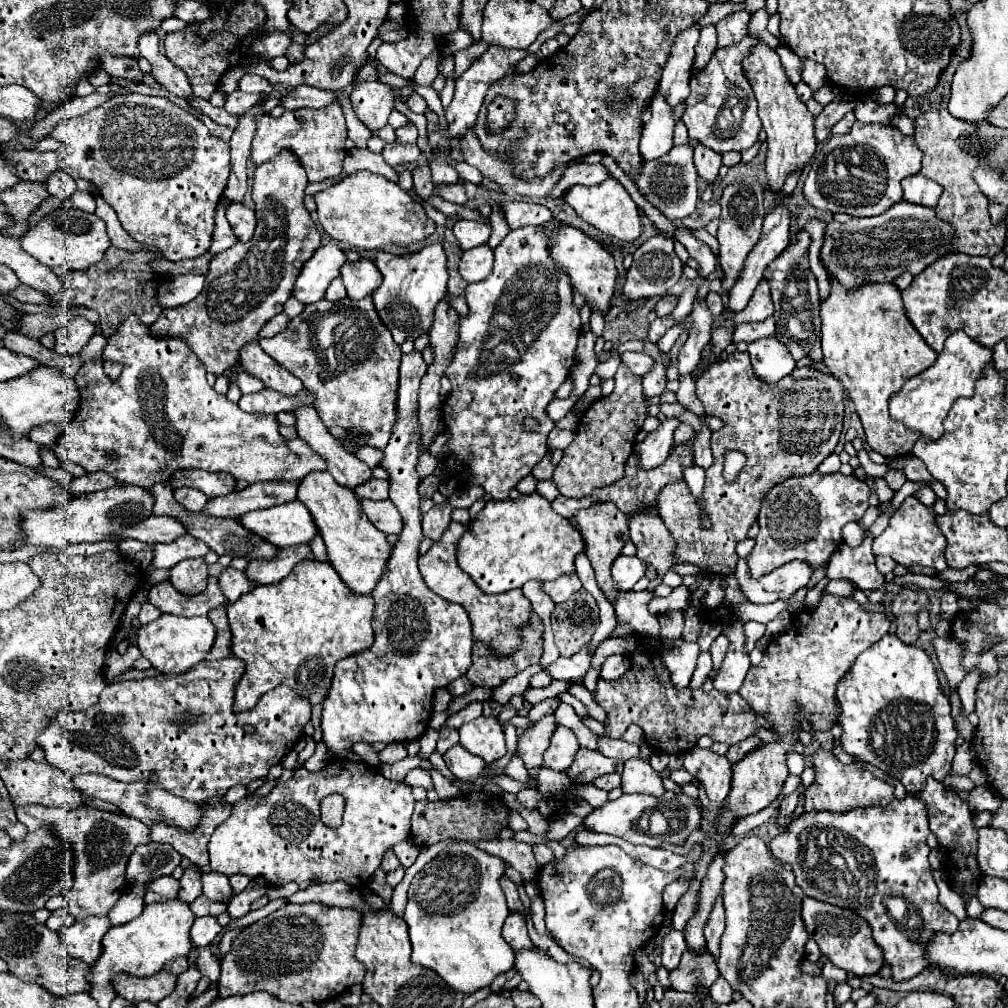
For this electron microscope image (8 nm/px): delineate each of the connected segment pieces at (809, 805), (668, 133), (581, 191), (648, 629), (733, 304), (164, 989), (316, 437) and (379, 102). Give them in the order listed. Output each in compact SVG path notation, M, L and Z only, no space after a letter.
M819 750L813 758L815 782L805 792L805 810L829 810L829 812L849 812L853 808L867 806L887 806L893 800L893 786L875 778L873 774L849 764L841 764L833 752Z
M655 94L649 108L651 108L651 120L643 124L639 150L645 160L655 160L673 148L675 120L671 106L663 102L663 94Z
M609 178L601 184L595 186L573 186L567 194L563 194L563 200L589 224L593 224L595 228L599 228L601 232L615 236L619 240L635 240L641 234L641 220L639 220L639 212L637 212L637 204L631 200L629 192L625 190L625 186L615 180Z
M619 592L613 600L617 624L630 626L644 640L660 641L660 624L657 616L649 614L647 602L651 592Z
M779 204L767 214L761 238L747 256L739 282L729 292L727 306L729 312L737 312L747 306L751 294L755 292L755 286L763 276L763 270L767 268L767 262L771 262L771 258L777 258L787 248L787 244L789 244L789 208L785 204Z
M165 970L147 978L135 978L131 974L115 974L115 992L131 1004L139 1004L141 1000L159 1002L167 994L173 992L177 978Z
M297 406L293 414L297 418L295 426L299 438L307 442L311 450L315 450L319 456L325 458L327 470L339 484L355 488L371 478L369 466L363 464L357 456L345 452L339 438L331 436L327 426L323 426L323 420L319 418L313 406Z
M369 60L357 72L357 88L351 92L351 104L357 118L375 134L387 126L387 118L393 110L393 92L389 86L377 82L377 72Z

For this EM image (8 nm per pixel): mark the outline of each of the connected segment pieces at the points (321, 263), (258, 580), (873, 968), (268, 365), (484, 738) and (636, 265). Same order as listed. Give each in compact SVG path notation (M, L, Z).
M325 244L315 250L315 254L305 262L305 268L297 276L293 296L311 304L323 298L329 282L339 276L339 268L345 264L345 254L335 244Z
M295 546L281 550L281 554L275 560L253 560L247 564L245 574L251 578L253 584L277 584L281 578L285 578L293 566L301 560L311 560L311 548L309 546Z
M803 898L801 918L805 922L809 936L819 944L821 954L827 956L827 960L831 960L835 966L843 968L845 972L855 976L867 976L867 974L877 974L879 968L883 966L885 962L883 950L875 944L869 924L851 910L827 902L819 902L815 898Z
M251 342L251 346L243 346L243 350L239 350L239 364L247 374L259 378L271 390L287 396L295 396L303 390L303 382L265 354L257 342Z
M479 716L459 728L461 732L461 742L463 746L471 752L481 756L485 762L493 762L501 758L507 748L505 748L505 736L503 728L495 718L485 718Z
M657 234L649 240L645 240L633 254L633 264L627 272L623 294L629 300L639 300L639 298L649 298L649 296L663 296L683 274L683 262L673 250L671 238Z

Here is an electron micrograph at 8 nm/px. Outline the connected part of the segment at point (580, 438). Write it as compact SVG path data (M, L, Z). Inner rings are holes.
M619 366L615 374L615 390L607 398L599 398L593 402L579 418L579 434L575 440L563 450L563 458L555 468L553 482L559 492L569 498L585 498L595 488L611 486L623 478L623 466L633 452L635 434L641 430L643 420L647 418L647 404L641 390L641 376L635 376Z

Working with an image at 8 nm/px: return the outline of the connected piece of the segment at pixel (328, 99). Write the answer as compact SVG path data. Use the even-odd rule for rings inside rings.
M297 86L291 94L281 96L279 104L285 110L297 110L297 108L323 108L335 100L335 94L329 90L319 90L313 86Z

